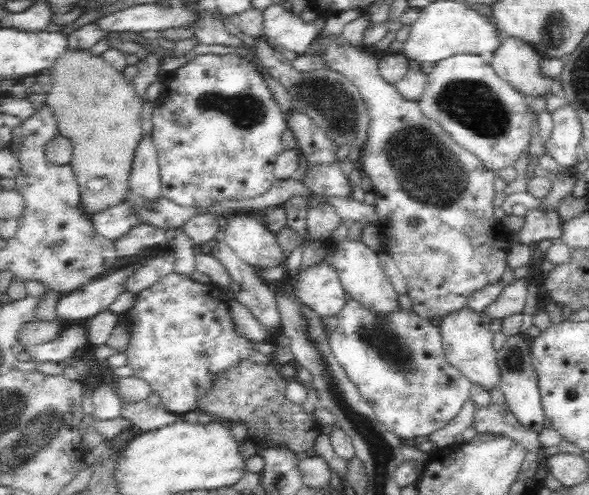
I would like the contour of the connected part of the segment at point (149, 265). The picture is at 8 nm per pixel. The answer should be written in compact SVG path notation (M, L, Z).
M172 251L149 259L142 267L135 269L136 275L128 279L126 290L137 295L140 291L156 285L162 277L175 271L174 262L175 255Z

